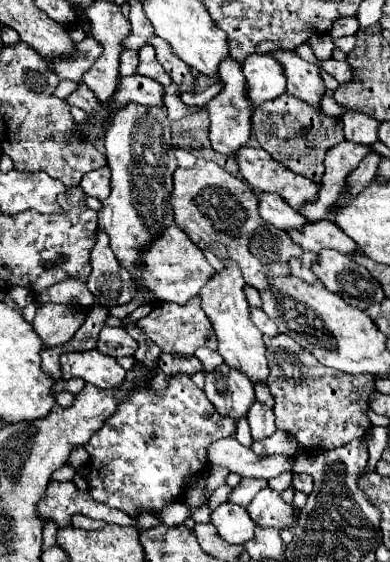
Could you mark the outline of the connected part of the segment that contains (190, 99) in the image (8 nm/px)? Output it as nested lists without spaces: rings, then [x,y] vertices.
[[[220,79],[207,90],[202,93],[183,93],[180,95],[182,102],[187,106],[201,106],[204,107],[216,93],[220,92],[223,87]]]

